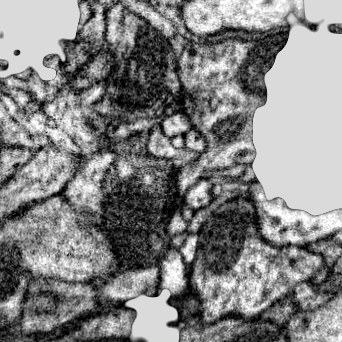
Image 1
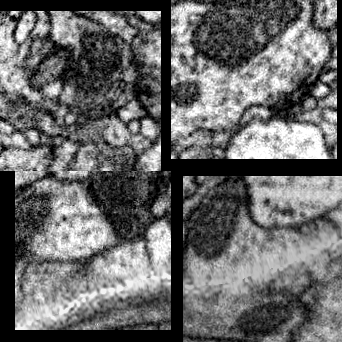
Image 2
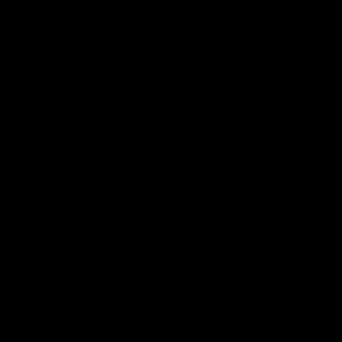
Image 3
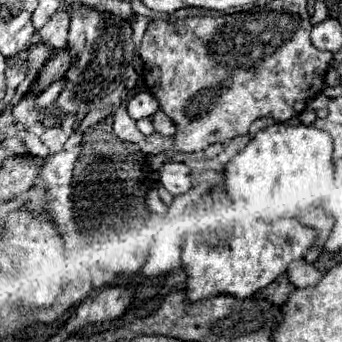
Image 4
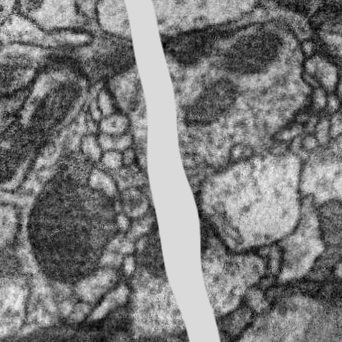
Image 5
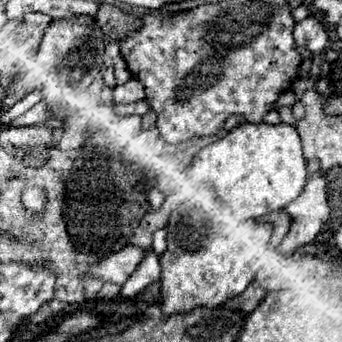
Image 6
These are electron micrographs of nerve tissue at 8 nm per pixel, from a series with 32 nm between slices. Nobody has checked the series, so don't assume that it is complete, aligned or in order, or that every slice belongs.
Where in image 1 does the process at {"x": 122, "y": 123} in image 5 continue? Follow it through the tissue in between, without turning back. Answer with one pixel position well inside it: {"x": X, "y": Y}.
{"x": 177, "y": 124}

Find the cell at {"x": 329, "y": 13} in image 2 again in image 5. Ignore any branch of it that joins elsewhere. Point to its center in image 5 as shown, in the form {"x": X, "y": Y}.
{"x": 319, "y": 67}

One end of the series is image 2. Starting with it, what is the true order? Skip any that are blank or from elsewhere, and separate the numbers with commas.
2, 1, 4, 6, 5

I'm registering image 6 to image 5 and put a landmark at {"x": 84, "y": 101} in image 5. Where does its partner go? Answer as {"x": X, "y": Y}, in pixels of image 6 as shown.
{"x": 97, "y": 69}

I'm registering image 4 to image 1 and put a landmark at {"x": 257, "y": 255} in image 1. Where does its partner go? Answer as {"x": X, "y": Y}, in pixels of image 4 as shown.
{"x": 253, "y": 233}

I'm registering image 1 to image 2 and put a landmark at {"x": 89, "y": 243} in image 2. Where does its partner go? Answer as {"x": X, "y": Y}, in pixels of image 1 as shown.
{"x": 98, "y": 268}

